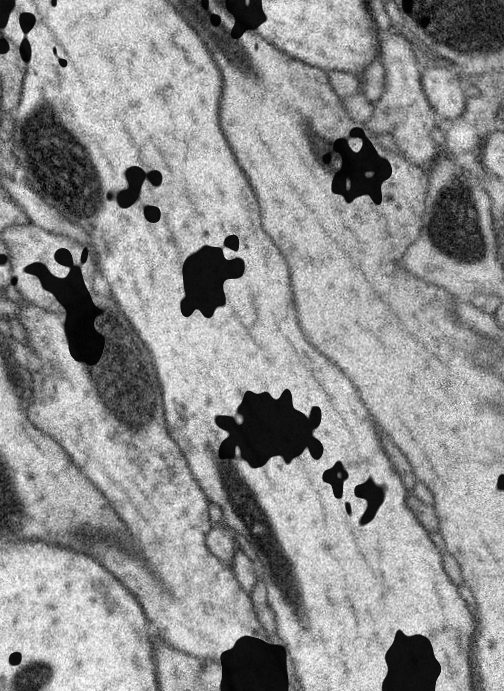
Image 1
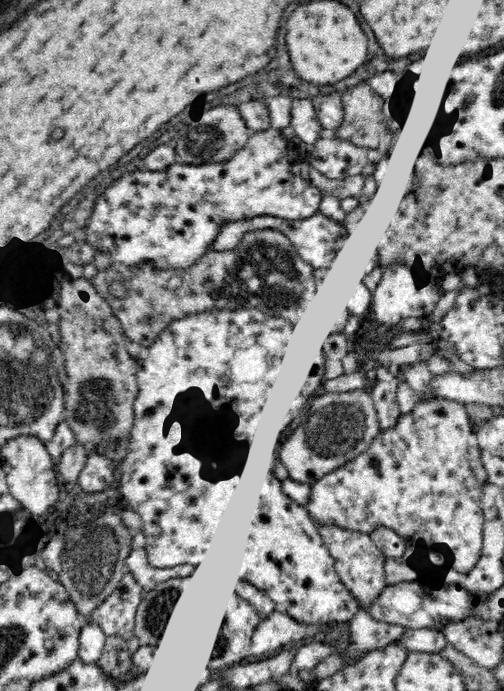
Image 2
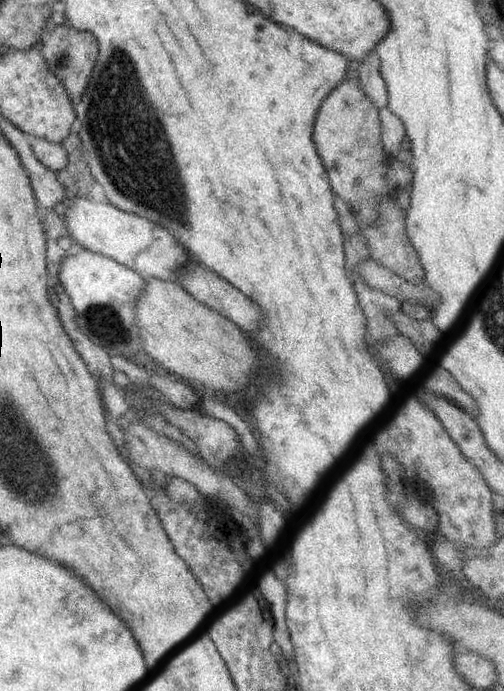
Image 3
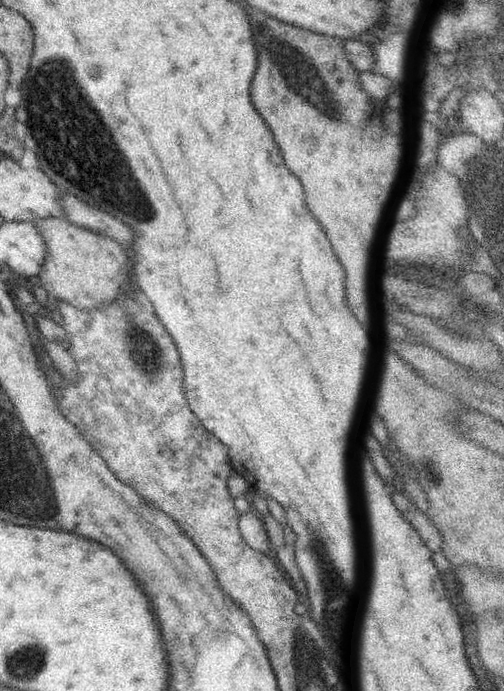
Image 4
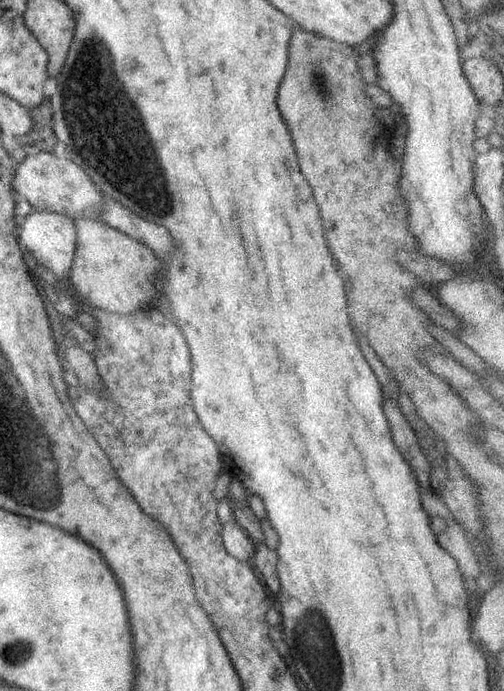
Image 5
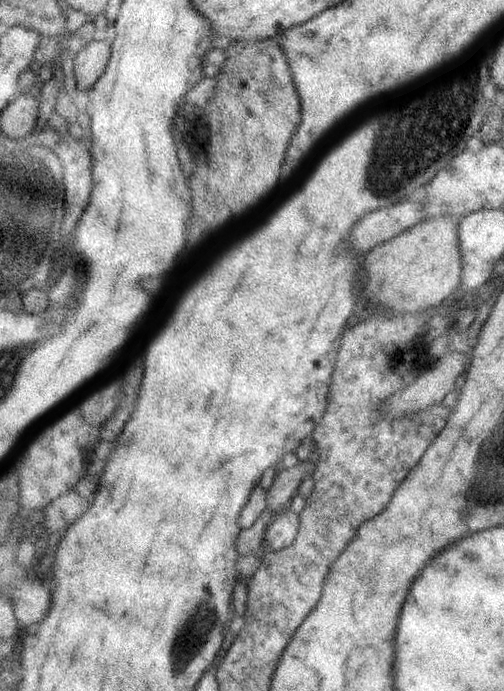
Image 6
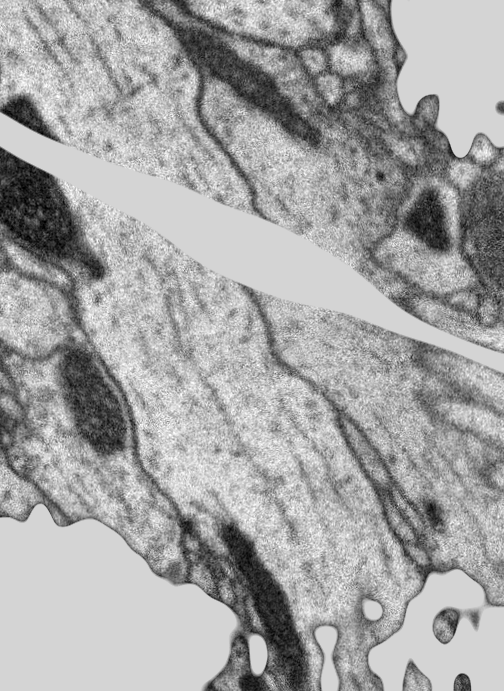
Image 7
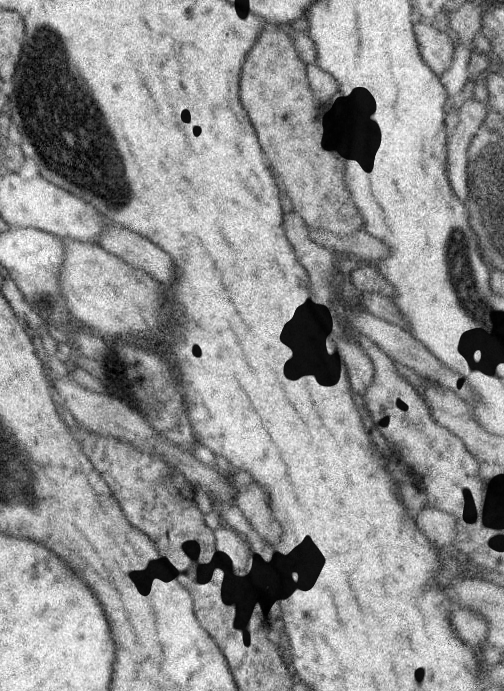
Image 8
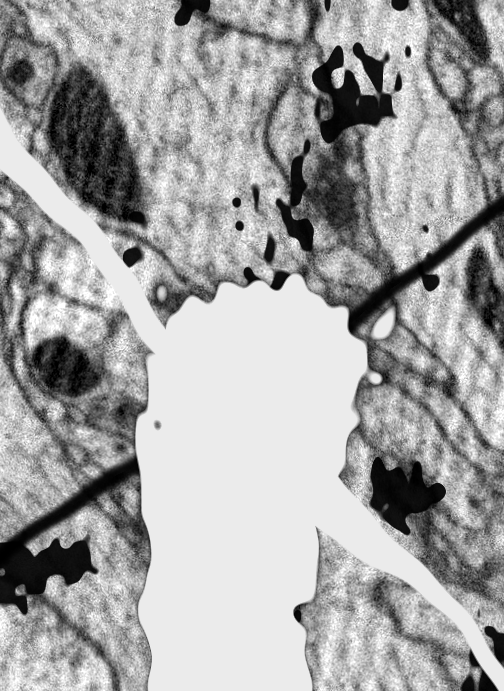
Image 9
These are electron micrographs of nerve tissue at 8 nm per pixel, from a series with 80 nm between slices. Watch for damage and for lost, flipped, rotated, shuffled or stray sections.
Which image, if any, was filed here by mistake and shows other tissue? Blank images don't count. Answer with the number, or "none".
2

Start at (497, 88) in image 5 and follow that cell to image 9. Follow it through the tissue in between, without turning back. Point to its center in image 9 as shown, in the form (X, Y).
(452, 80)

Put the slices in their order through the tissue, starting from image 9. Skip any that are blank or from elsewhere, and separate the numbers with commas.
9, 3, 8, 6, 5, 4, 7, 1

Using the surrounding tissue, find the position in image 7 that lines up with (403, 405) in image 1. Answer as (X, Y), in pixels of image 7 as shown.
(381, 418)

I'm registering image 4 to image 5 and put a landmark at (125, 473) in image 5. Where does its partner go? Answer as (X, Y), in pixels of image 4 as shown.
(126, 478)

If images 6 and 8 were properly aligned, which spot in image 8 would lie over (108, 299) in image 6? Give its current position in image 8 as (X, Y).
(432, 272)

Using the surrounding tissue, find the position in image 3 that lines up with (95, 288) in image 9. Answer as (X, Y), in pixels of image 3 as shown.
(141, 259)

